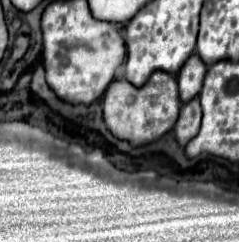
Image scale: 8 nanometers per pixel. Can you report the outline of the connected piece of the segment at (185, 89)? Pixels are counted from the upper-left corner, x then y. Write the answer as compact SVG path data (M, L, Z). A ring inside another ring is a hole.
M192 55L184 67L180 69L180 73L176 75L178 79L178 89L180 89L180 101L186 103L190 99L194 99L200 89L202 89L202 81L206 75L206 65L202 63L202 59L198 55Z

